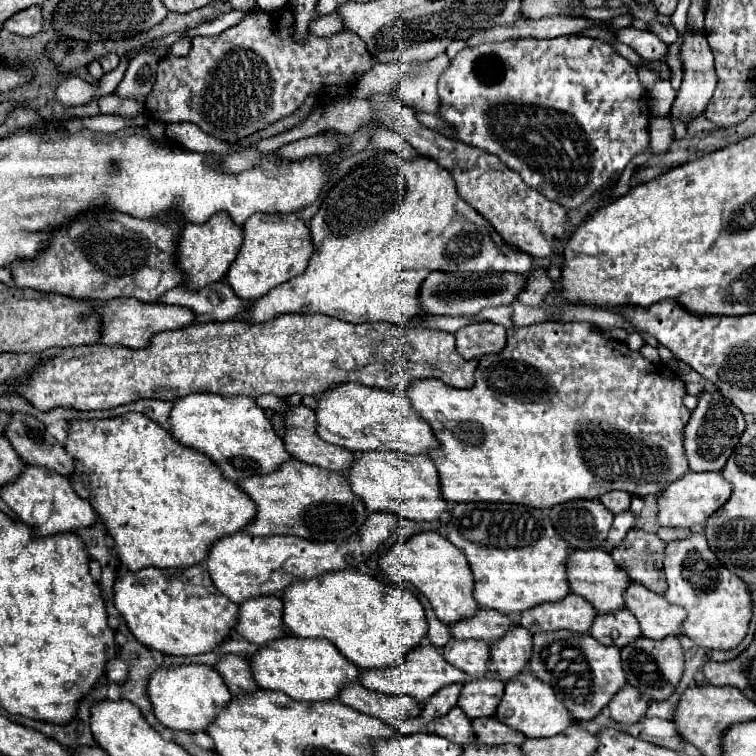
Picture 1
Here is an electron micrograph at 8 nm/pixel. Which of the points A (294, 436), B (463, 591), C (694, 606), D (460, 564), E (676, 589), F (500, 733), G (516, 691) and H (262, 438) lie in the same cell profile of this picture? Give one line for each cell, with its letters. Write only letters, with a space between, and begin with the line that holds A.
A
B D
C E
F
G
H

